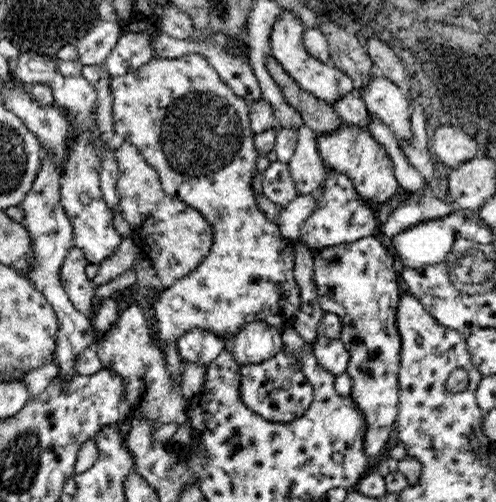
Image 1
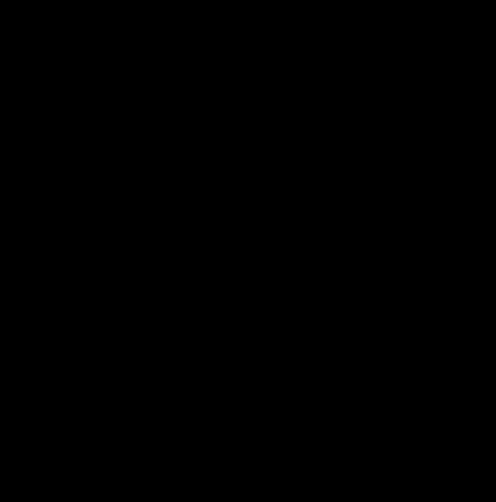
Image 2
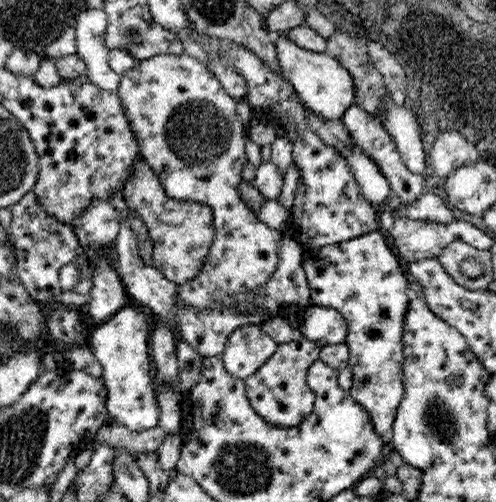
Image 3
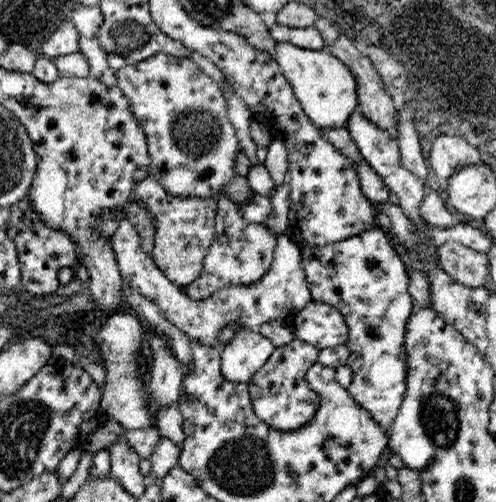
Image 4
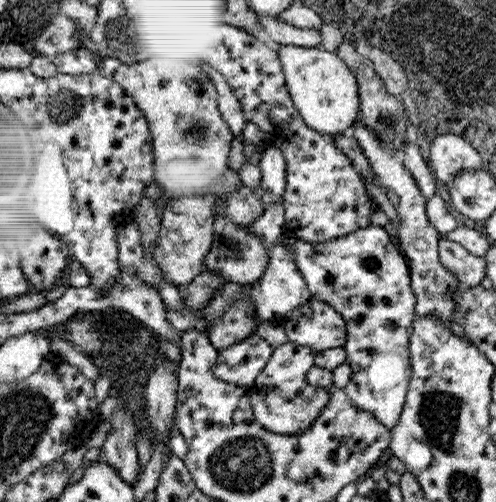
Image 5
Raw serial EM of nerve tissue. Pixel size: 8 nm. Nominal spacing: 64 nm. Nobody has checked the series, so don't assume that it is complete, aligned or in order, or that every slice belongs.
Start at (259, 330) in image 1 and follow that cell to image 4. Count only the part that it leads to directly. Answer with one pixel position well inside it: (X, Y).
(248, 352)

